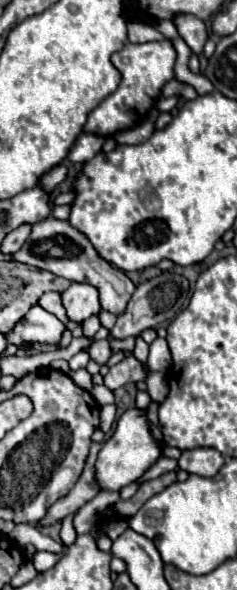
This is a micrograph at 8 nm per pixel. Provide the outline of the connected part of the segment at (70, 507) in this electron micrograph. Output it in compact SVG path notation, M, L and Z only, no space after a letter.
M92 444L84 472L80 476L80 480L76 482L76 486L72 488L72 492L68 496L64 496L64 500L58 500L50 510L48 516L44 520L40 520L40 524L52 524L56 520L66 518L68 514L76 512L78 508L82 508L86 502L90 502L98 492L102 492L98 480L96 480L96 458L98 452L102 450L102 444Z

